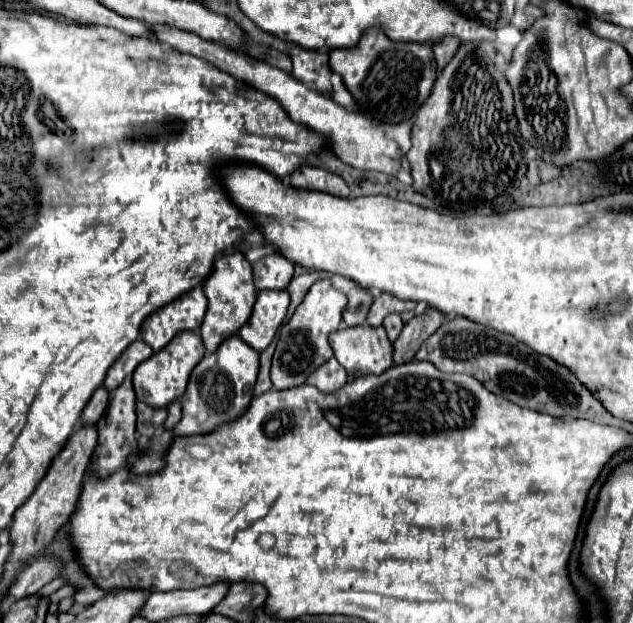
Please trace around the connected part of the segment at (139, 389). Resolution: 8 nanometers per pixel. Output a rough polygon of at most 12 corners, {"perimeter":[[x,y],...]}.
{"perimeter":[[194,330],[178,332],[132,376],[156,408],[184,394],[204,356]]}

